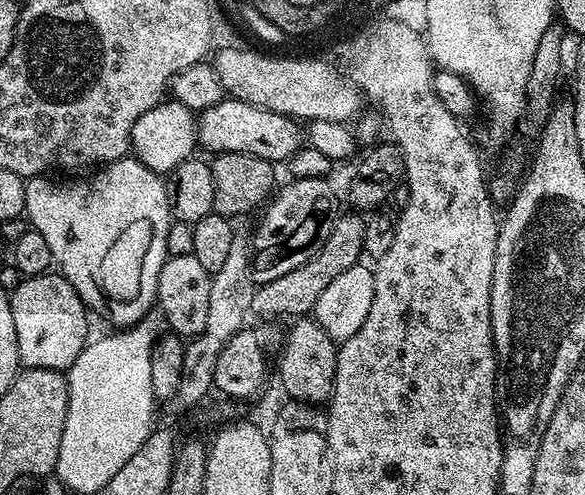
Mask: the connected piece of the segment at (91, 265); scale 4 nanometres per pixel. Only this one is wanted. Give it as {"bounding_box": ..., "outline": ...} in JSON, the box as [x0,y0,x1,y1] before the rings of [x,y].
{"bounding_box":[24,157,173,329],"outline":[[[125,157],[116,160],[114,163],[101,166],[100,171],[93,179],[76,179],[73,183],[55,183],[52,177],[33,177],[24,185],[24,210],[26,218],[31,226],[50,245],[53,264],[58,268],[59,274],[70,281],[70,285],[78,293],[78,297],[84,302],[89,312],[101,315],[113,323],[113,328],[129,329],[139,323],[149,311],[153,310],[156,303],[156,290],[158,289],[158,273],[162,273],[162,265],[165,259],[169,258],[166,249],[166,233],[168,226],[173,223],[172,210],[168,207],[168,189],[165,180],[157,172],[150,170],[147,165],[135,157]]]}

